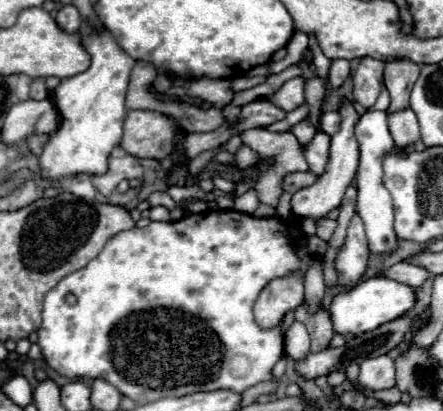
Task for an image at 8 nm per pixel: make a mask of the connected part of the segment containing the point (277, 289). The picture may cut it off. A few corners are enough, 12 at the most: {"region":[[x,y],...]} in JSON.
{"region":[[303,274],[271,280],[253,314],[261,328],[277,326],[303,302]]}

